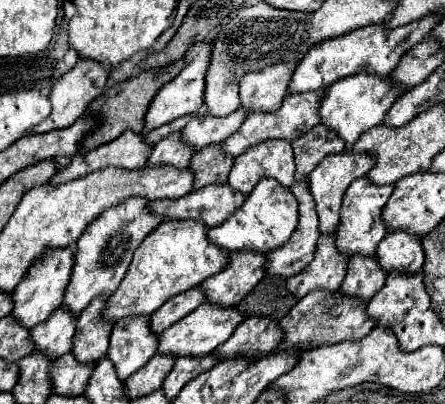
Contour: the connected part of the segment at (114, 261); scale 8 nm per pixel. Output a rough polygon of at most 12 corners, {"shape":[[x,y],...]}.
{"shape":[[141,195],[77,239],[63,305],[79,315],[111,297],[161,221]]}

